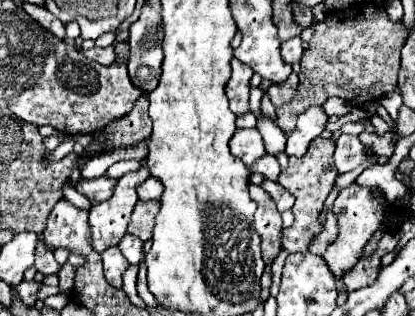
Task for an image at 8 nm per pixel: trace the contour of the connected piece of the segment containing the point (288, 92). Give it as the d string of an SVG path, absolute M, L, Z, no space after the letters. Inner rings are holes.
M291 74L283 84L271 84L271 88L267 90L267 96L271 98L273 106L279 108L293 100L297 88L299 88L299 78L297 78L297 74Z

